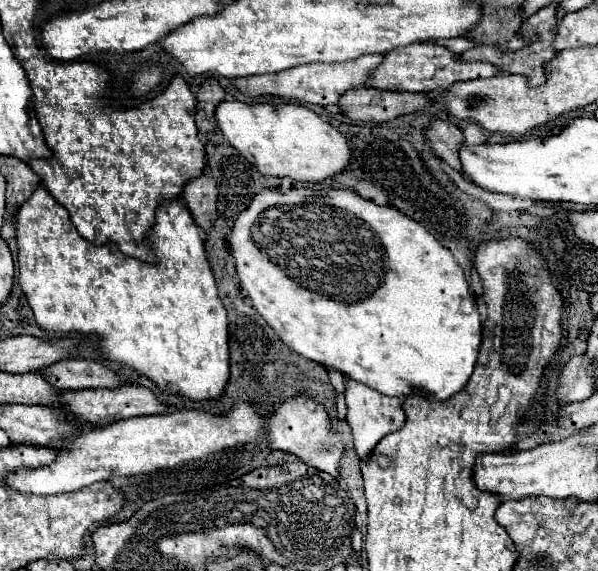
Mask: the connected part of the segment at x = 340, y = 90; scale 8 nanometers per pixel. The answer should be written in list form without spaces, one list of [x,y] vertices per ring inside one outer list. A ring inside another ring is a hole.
[[[367,55],[359,57],[355,61],[343,61],[343,63],[311,63],[301,65],[295,69],[285,69],[273,75],[251,75],[251,77],[237,77],[233,79],[233,85],[253,101],[259,97],[271,95],[279,99],[293,99],[299,103],[313,103],[313,105],[333,105],[337,99],[351,87],[365,87],[367,75],[383,61],[383,55]]]

